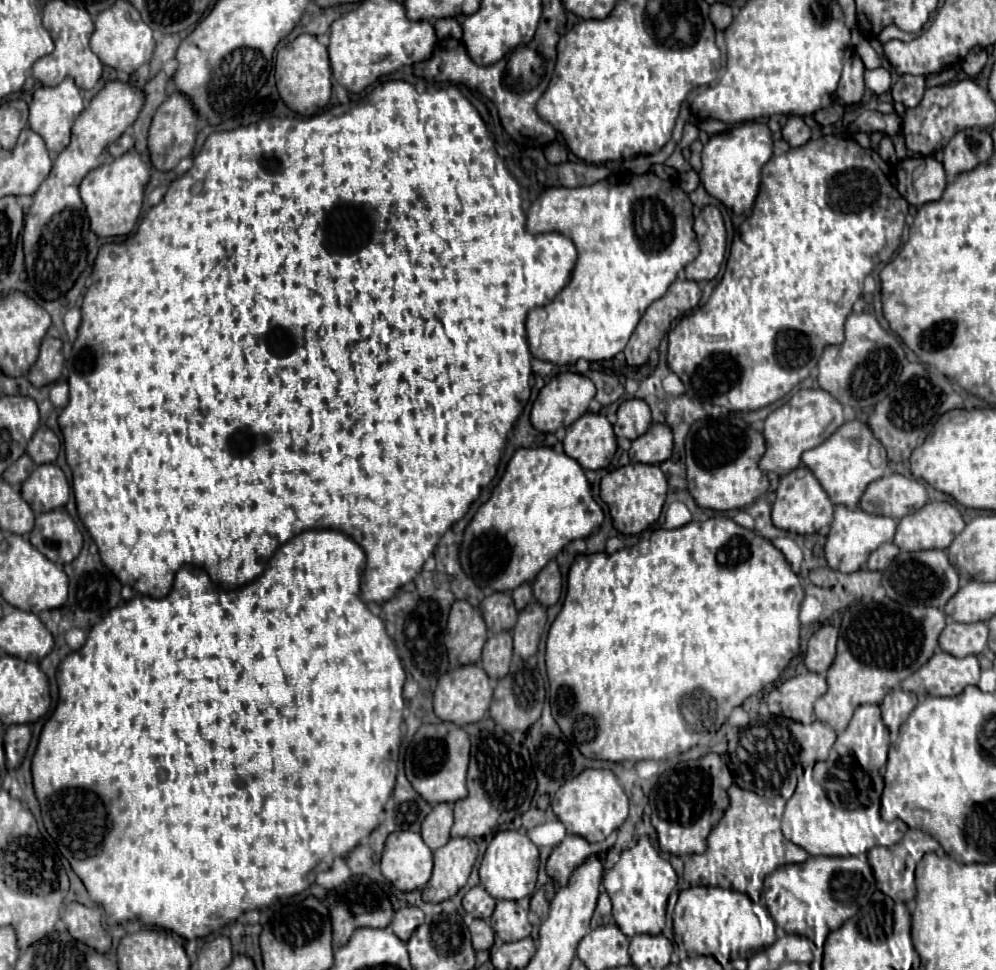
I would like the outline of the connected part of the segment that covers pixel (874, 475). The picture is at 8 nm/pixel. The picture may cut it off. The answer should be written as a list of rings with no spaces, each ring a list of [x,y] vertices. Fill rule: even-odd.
[[[849,420],[833,436],[829,436],[817,448],[803,452],[801,462],[817,476],[833,504],[855,508],[873,480],[879,480],[887,470],[887,452],[883,444],[873,436],[871,428],[861,420]]]

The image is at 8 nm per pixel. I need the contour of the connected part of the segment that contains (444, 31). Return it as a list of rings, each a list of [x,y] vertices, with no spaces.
[[[455,18],[437,20],[433,24],[433,28],[435,28],[435,34],[437,34],[439,40],[443,40],[443,38],[457,38],[459,40],[461,38],[461,26],[459,26],[459,22]]]

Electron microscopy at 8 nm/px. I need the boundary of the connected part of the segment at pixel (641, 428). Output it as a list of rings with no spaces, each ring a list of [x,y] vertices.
[[[631,398],[631,400],[625,400],[619,406],[617,422],[615,422],[613,428],[615,428],[617,438],[635,440],[637,436],[647,432],[649,424],[651,424],[649,406],[643,400],[639,400],[639,398]]]

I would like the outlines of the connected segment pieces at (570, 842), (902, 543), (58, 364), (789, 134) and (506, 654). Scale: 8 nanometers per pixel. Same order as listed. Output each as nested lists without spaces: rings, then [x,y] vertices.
[[[567,836],[549,856],[545,872],[561,886],[567,886],[575,868],[579,868],[589,858],[589,842],[581,836]]]
[[[927,502],[921,512],[903,516],[897,524],[893,544],[905,552],[947,548],[965,528],[959,510],[949,502]]]
[[[47,336],[41,344],[41,354],[33,368],[29,370],[29,382],[33,386],[47,386],[55,380],[61,378],[63,370],[63,350],[61,350],[61,340]]]
[[[789,118],[789,122],[783,126],[781,134],[783,134],[783,140],[791,148],[795,148],[795,146],[803,146],[809,142],[811,128],[803,122],[803,118]]]
[[[499,632],[493,634],[481,654],[481,668],[489,674],[491,680],[499,680],[509,672],[511,664],[511,654],[513,654],[513,638],[509,632]]]

